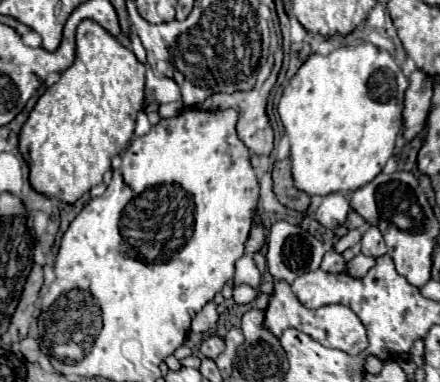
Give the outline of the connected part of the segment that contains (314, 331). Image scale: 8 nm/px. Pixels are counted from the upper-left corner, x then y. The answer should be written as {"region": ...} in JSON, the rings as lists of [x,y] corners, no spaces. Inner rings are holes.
{"region":[[[276,281],[276,289],[270,295],[270,303],[266,309],[266,327],[276,337],[280,337],[286,327],[296,327],[296,329],[304,331],[306,335],[310,335],[314,341],[318,341],[326,347],[346,351],[350,355],[358,355],[368,347],[366,329],[364,329],[362,321],[358,319],[358,315],[354,315],[354,311],[350,307],[346,307],[346,305],[324,305],[316,311],[310,311],[298,303],[298,299],[290,291],[290,285],[282,283],[282,281]]]}

